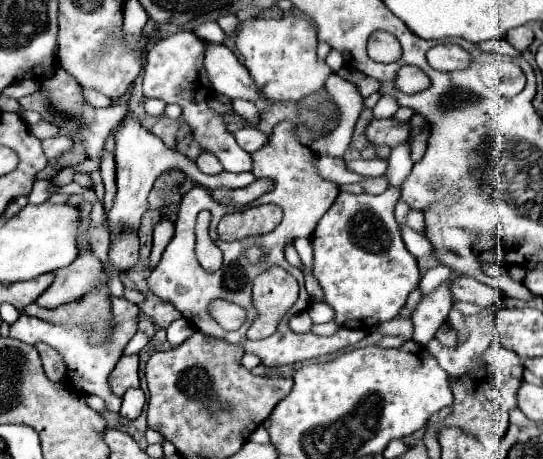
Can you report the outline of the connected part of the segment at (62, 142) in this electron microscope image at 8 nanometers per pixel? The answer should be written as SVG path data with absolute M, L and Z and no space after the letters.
M52 137L52 139L42 139L42 147L44 147L44 155L48 157L48 165L54 169L54 175L56 175L60 171L60 167L56 165L56 157L72 149L72 141L66 137Z

